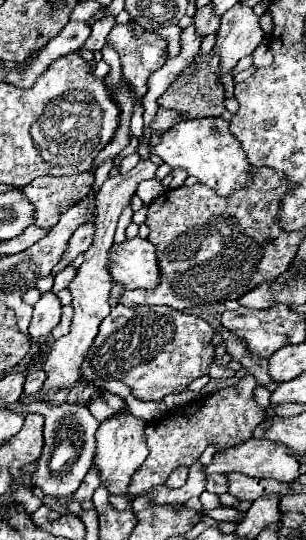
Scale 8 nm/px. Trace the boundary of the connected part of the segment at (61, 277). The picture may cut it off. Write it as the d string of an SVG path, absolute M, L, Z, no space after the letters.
M68 266L68 268L64 268L60 274L58 274L58 280L54 280L54 284L52 286L52 292L56 294L58 290L62 290L62 288L66 287L66 281L72 281L74 276L76 275L77 270L73 266Z

